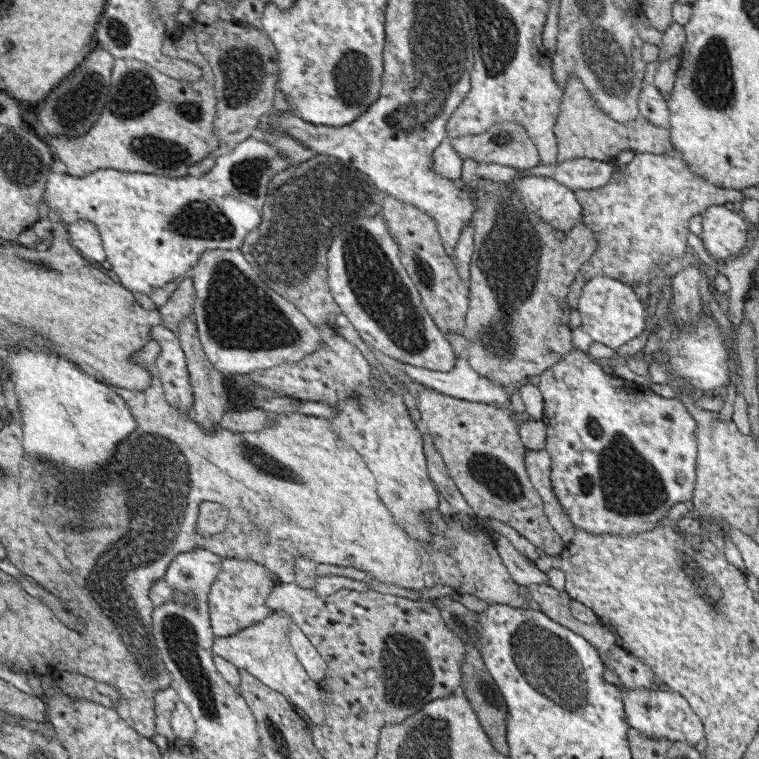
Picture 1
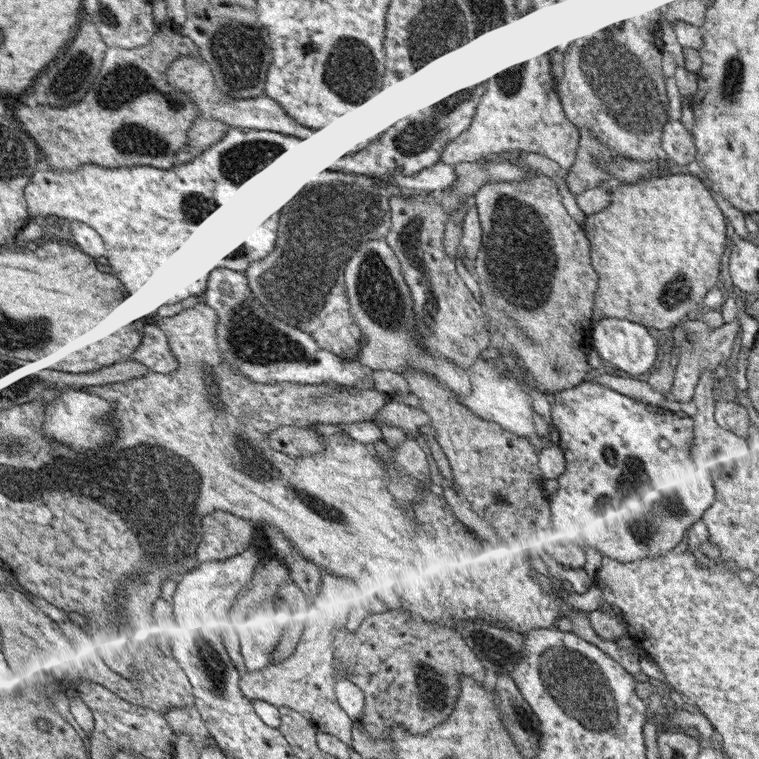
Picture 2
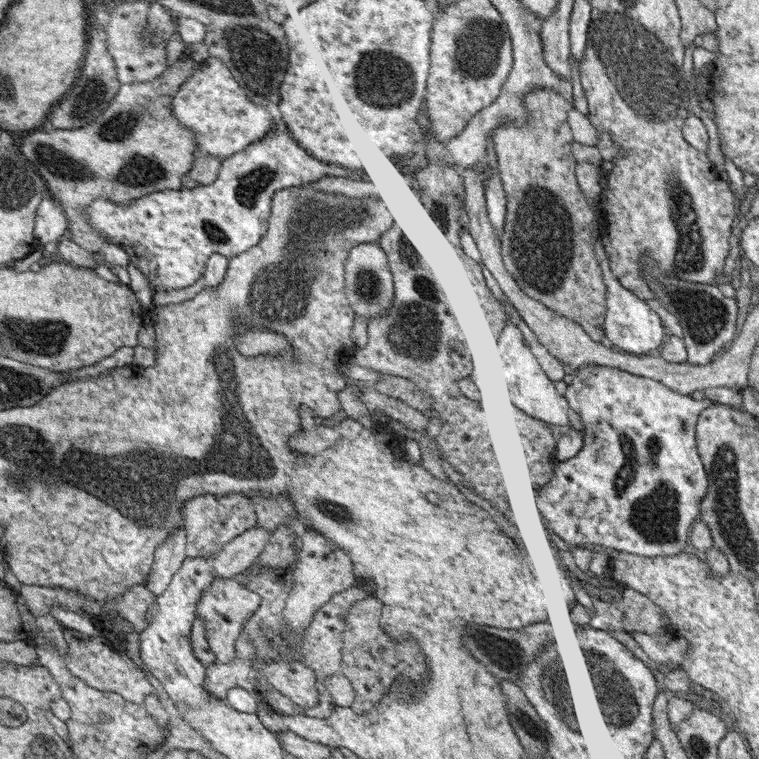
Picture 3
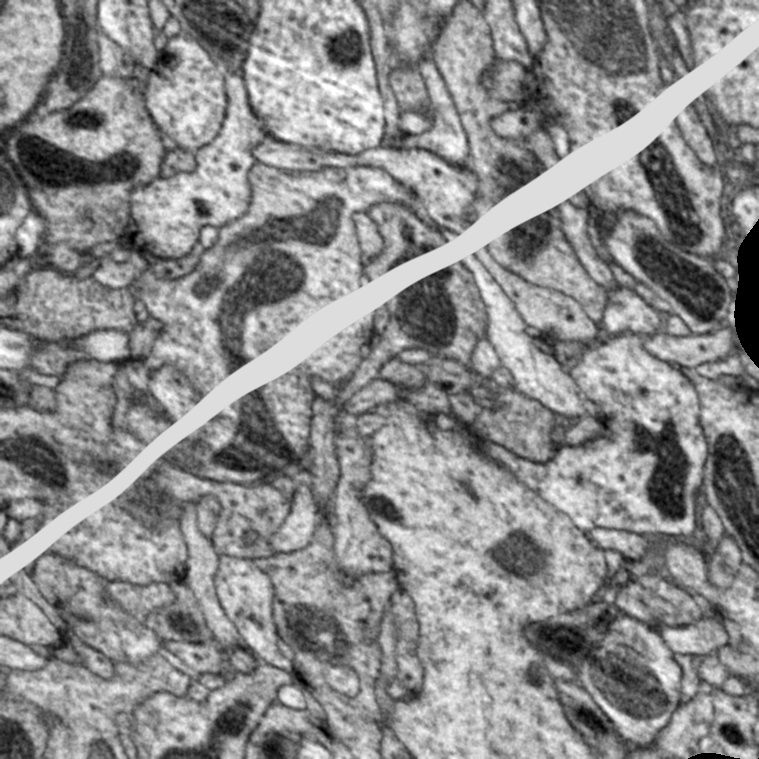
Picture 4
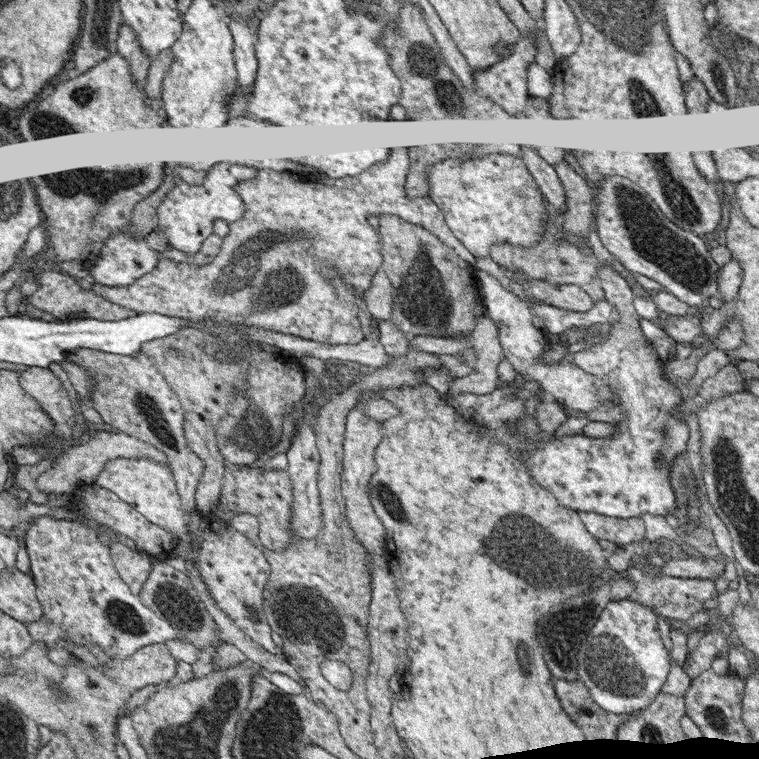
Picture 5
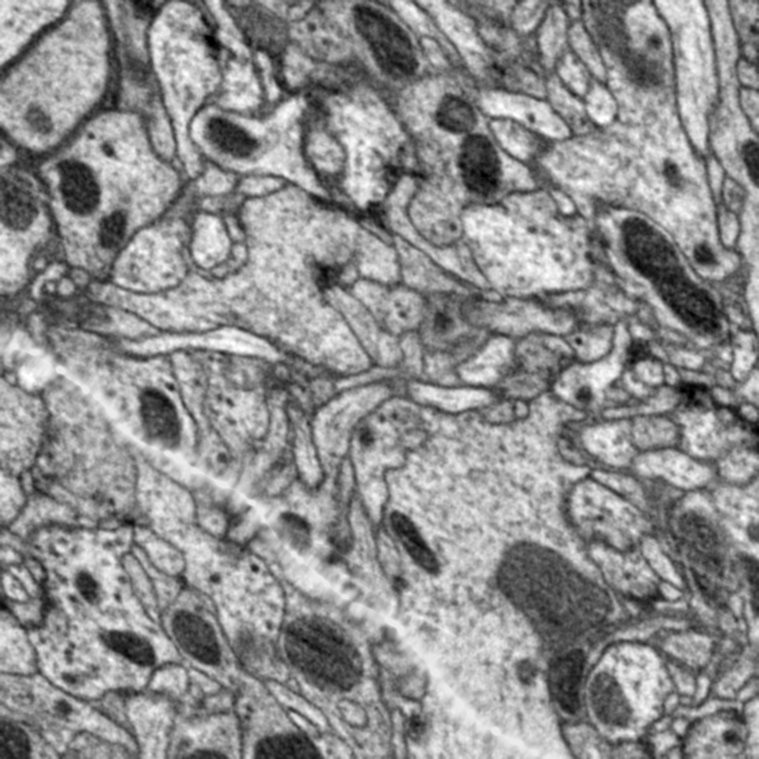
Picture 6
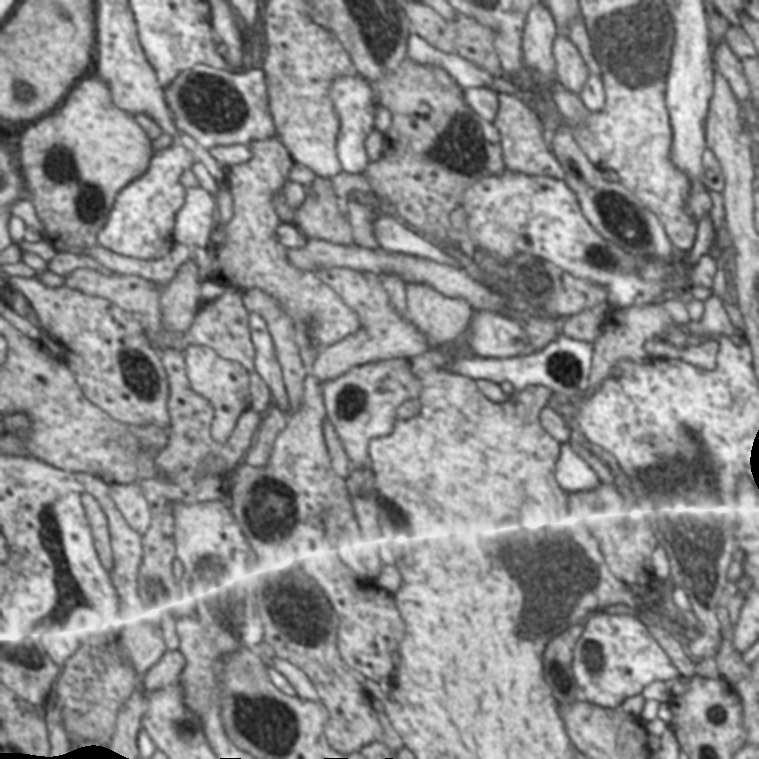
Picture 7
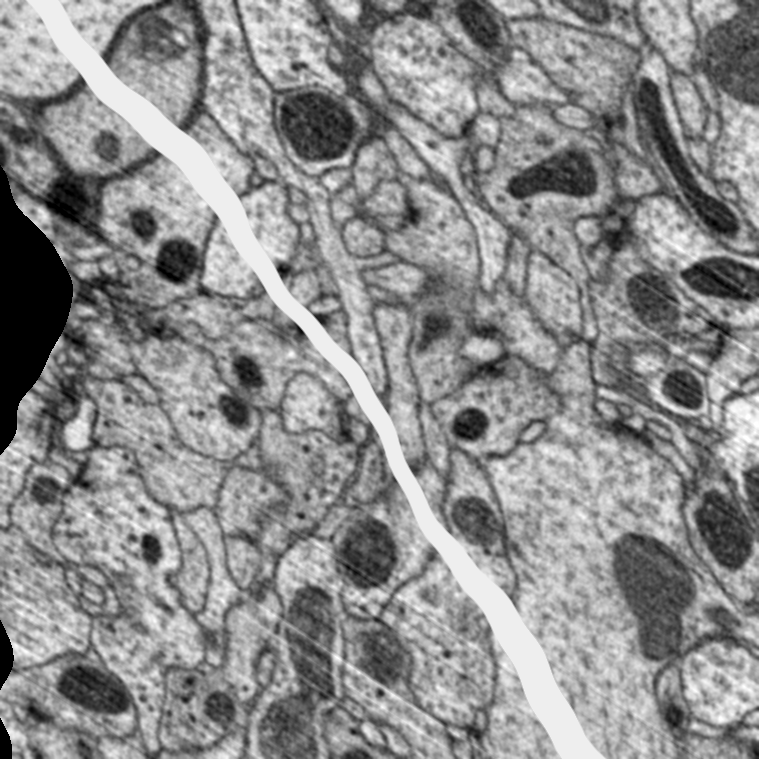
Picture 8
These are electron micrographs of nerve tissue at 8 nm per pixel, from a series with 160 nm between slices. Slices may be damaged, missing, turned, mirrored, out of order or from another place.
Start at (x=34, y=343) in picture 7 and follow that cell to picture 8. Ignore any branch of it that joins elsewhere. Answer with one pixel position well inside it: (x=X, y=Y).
(x=178, y=477)

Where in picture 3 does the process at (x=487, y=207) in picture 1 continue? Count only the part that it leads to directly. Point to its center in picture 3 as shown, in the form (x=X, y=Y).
(x=549, y=235)

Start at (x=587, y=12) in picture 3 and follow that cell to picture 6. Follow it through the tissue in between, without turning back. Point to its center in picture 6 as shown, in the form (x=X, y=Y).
(x=600, y=106)

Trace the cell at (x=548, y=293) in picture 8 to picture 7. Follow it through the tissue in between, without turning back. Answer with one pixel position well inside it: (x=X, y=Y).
(x=442, y=318)

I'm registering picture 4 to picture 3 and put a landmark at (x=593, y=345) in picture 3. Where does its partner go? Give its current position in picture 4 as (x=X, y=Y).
(x=579, y=322)

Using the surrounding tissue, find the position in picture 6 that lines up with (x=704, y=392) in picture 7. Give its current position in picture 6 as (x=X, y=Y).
(x=732, y=421)

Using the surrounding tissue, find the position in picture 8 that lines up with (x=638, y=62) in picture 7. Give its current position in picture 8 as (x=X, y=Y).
(x=742, y=74)

